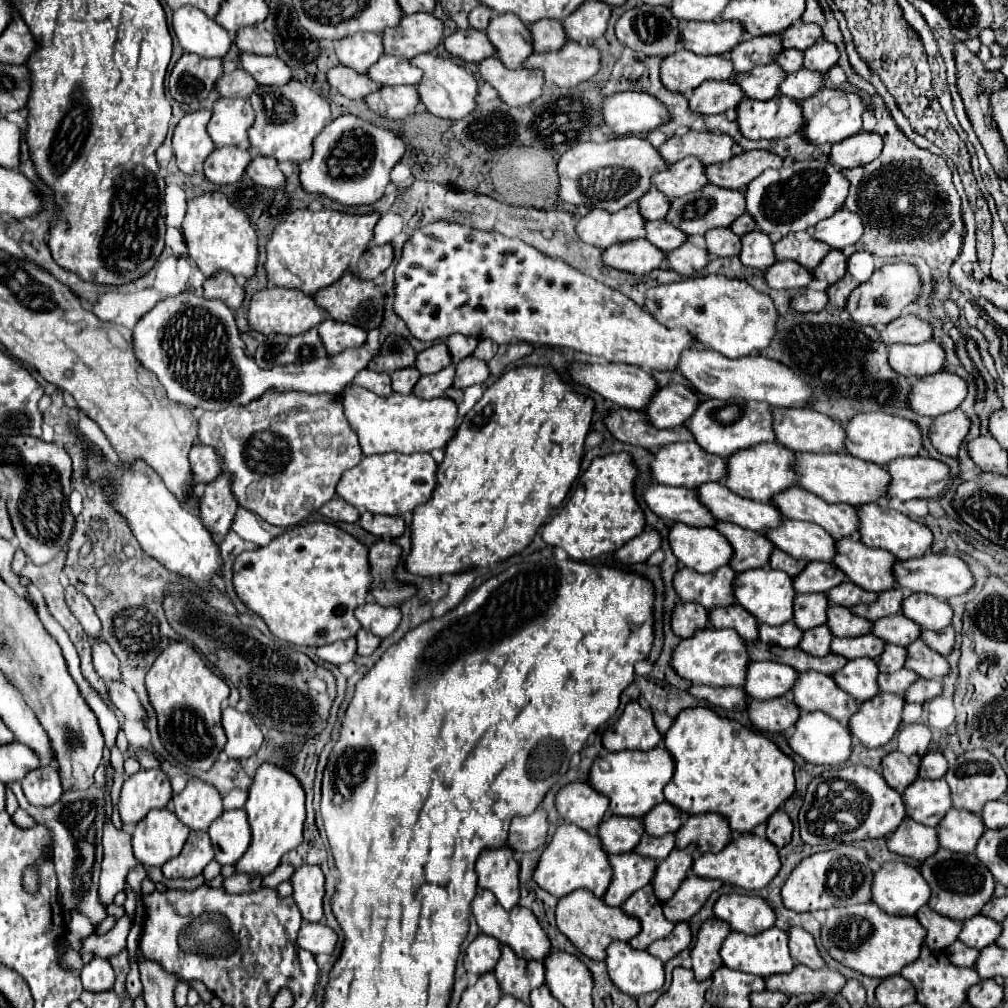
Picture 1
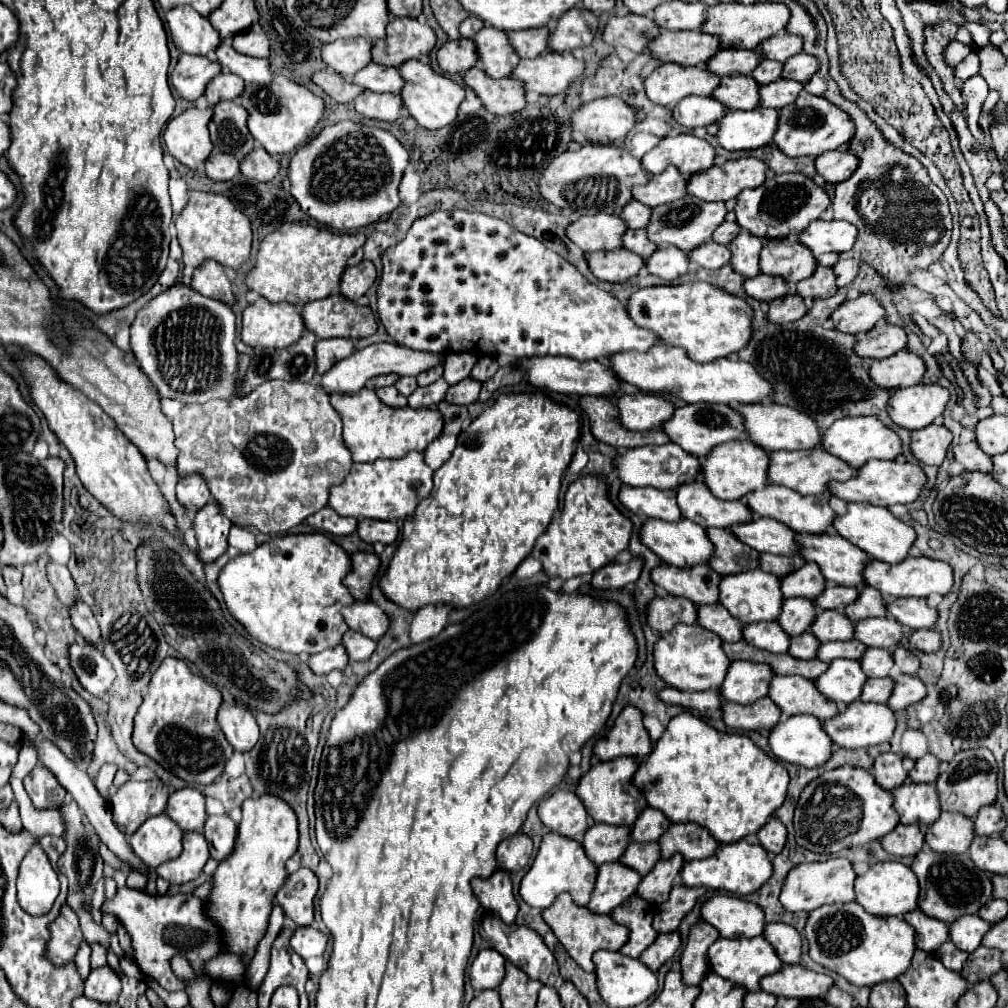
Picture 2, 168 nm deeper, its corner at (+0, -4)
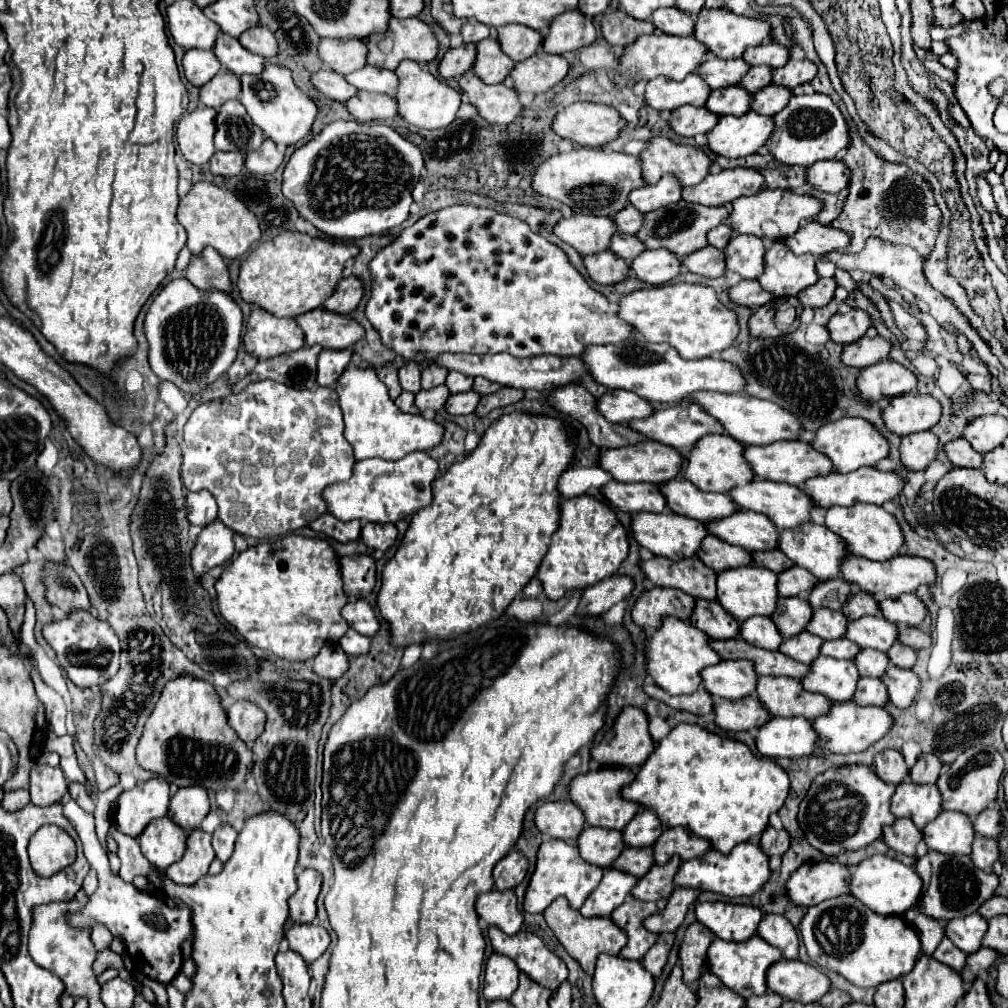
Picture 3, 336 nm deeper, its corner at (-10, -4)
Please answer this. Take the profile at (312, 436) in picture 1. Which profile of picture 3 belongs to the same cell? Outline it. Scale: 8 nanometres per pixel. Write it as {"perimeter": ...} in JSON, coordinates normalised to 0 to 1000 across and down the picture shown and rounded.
{"perimeter":[[[253,378],[247,380],[237,392],[227,390],[219,396],[207,398],[197,402],[191,412],[188,414],[186,422],[184,422],[184,443],[182,443],[182,461],[180,461],[180,475],[184,475],[184,483],[188,487],[201,487],[205,485],[215,501],[217,501],[217,517],[221,517],[229,527],[241,531],[241,533],[253,533],[253,535],[271,535],[271,533],[279,533],[285,531],[297,523],[307,521],[311,515],[314,515],[316,511],[320,511],[324,507],[324,501],[318,493],[320,485],[328,479],[334,477],[344,477],[348,473],[348,465],[352,461],[352,453],[350,453],[350,443],[344,439],[344,436],[340,434],[340,412],[338,406],[334,402],[334,390],[328,384],[313,384],[313,386],[291,386],[291,384],[283,384],[281,380],[273,380],[273,378]]]}

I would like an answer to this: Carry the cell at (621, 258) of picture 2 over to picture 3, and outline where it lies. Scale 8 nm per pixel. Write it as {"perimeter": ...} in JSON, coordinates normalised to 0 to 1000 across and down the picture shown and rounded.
{"perimeter":[[[594,249],[578,257],[584,275],[594,283],[608,283],[622,275],[624,261],[608,253],[606,249]]]}

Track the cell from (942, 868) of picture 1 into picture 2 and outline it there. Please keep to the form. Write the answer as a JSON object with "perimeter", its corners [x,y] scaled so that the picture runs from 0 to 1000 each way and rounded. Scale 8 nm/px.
{"perimeter":[[[918,840],[914,846],[908,848],[904,862],[914,878],[912,902],[918,908],[928,910],[936,916],[945,916],[953,908],[969,906],[983,892],[983,868],[967,860],[967,856],[961,852],[959,846],[939,848]]]}

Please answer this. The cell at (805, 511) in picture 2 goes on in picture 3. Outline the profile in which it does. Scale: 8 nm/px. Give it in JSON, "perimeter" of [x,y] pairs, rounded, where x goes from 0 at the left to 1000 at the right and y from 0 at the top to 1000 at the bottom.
{"perimeter":[[[749,473],[745,479],[733,481],[733,483],[729,483],[729,487],[723,487],[723,491],[725,491],[727,499],[731,499],[735,505],[745,505],[749,509],[761,511],[773,527],[775,525],[785,525],[789,521],[805,517],[805,513],[803,513],[803,509],[807,505],[805,495],[795,485],[791,485],[787,481],[781,481],[781,479],[769,479],[769,477]]]}

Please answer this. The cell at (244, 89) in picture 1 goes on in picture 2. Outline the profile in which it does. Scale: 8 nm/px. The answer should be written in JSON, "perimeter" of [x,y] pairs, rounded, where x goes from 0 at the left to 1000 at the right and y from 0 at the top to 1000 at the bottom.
{"perimeter":[[[219,72],[207,82],[203,96],[209,104],[215,104],[217,100],[231,100],[231,98],[239,96],[241,86],[243,86],[243,80],[237,74]]]}

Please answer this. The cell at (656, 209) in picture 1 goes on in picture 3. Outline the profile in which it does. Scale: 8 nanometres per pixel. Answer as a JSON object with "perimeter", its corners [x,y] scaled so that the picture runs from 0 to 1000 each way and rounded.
{"perimeter":[[[622,203],[618,209],[614,209],[610,215],[608,215],[608,221],[610,221],[610,225],[612,225],[612,229],[616,229],[616,231],[630,231],[630,229],[634,229],[634,225],[636,225],[636,211],[634,209],[630,209],[630,205],[628,203]]]}

